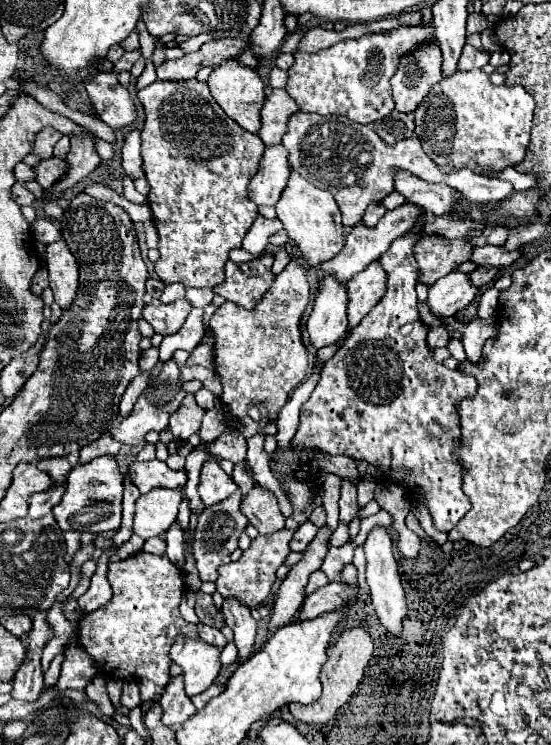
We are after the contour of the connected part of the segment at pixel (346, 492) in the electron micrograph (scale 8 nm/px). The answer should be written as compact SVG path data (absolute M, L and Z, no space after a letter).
M344 479L342 481L342 489L340 489L340 519L350 523L354 519L356 511L358 511L356 483L352 483L350 479Z

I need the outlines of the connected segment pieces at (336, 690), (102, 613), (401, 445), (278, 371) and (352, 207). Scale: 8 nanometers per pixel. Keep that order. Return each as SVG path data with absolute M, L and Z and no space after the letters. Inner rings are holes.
M358 627L344 629L342 635L338 637L338 643L334 643L328 649L328 661L322 667L322 687L324 687L322 697L316 703L310 703L310 705L290 703L288 705L290 713L302 723L312 723L312 725L328 723L336 715L336 711L348 701L348 697L354 695L354 691L356 691L358 683L362 681L364 671L366 671L366 667L370 663L372 651L374 651L374 643L372 643L372 639L370 639L370 635L366 631L362 631Z
M140 551L124 561L110 561L108 563L108 583L112 585L112 601L100 607L94 613L84 615L78 627L78 639L88 655L96 661L98 669L112 677L112 679L150 679L160 687L168 685L168 671L170 671L170 647L176 637L184 635L190 639L198 637L196 625L188 623L180 615L180 599L186 591L184 573L178 565L174 565L168 555L154 555L148 551Z
M422 215L420 221L418 221L406 235L402 235L400 239L396 239L396 241L390 245L390 249L380 257L380 263L382 263L384 271L388 273L388 291L386 291L384 299L380 299L380 303L370 311L370 315L356 327L356 331L352 331L352 335L350 335L350 337L346 339L346 343L336 351L336 355L334 355L328 363L324 363L318 385L314 387L310 399L308 399L308 401L302 405L302 409L300 409L300 425L298 425L298 431L296 431L296 435L294 435L294 439L292 439L290 451L280 453L278 457L274 455L270 467L272 467L272 473L276 473L276 475L280 475L280 473L294 475L294 473L296 473L298 479L310 481L310 461L312 461L312 457L314 457L316 451L322 451L322 453L328 453L328 455L348 455L348 457L352 457L352 459L364 459L364 461L368 461L368 463L376 463L378 467L384 469L384 473L386 473L386 477L388 477L390 481L394 481L394 483L402 485L404 489L408 489L410 495L416 493L416 487L420 487L420 489L424 491L424 495L426 495L426 505L428 505L428 509L430 509L430 513L432 513L432 517L434 517L436 529L448 533L448 531L470 511L470 499L464 495L464 491L462 491L462 487L460 487L460 485L462 485L462 475L460 475L460 473L462 473L462 467L460 467L460 463L456 461L456 457L454 457L452 451L454 451L454 447L458 445L458 439L460 439L460 425L458 425L458 417L456 417L456 403L458 403L460 399L472 397L472 395L476 393L476 379L470 377L470 375L460 375L460 371L450 371L450 369L446 369L442 363L436 363L436 361L432 359L432 351L430 351L428 345L426 345L426 333L428 333L428 331L422 327L422 321L420 321L420 315L418 315L418 307L416 307L416 303L418 303L418 299L416 299L416 281L418 281L418 279L416 279L416 271L418 271L418 267L416 267L416 257L412 255L412 245L416 245L416 243L424 237L424 235L420 235L420 225L426 223L426 219L428 219L428 217ZM404 467L410 469L410 475L404 475L404 473L402 473Z
M292 259L254 309L226 301L212 315L208 325L216 337L214 367L224 387L220 397L238 419L246 415L246 405L258 405L260 401L266 403L268 417L276 419L290 393L306 379L308 351L302 343L300 319L308 307L308 291L308 271Z
M298 111L296 115L292 115L292 119L288 119L288 131L282 139L282 145L290 153L290 167L294 167L312 185L328 189L334 195L342 211L342 223L348 227L362 221L362 215L372 201L382 201L388 193L394 191L392 167L408 169L416 177L430 183L446 183L462 191L466 199L472 199L474 203L500 201L512 193L510 183L500 179L488 179L468 169L444 175L444 171L440 171L440 167L436 167L436 163L432 163L432 159L422 151L420 139L416 139L416 135L402 139L396 145L386 145L370 127L354 123L348 117L340 115L322 117L316 113Z

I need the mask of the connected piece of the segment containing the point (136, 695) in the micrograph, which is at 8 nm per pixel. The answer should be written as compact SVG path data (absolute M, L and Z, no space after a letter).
M124 681L124 687L122 687L122 699L120 703L126 707L126 709L132 709L140 703L140 691L138 691L138 685L134 681Z

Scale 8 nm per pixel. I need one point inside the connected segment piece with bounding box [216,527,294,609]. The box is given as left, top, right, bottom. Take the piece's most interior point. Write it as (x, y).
(249, 579)

